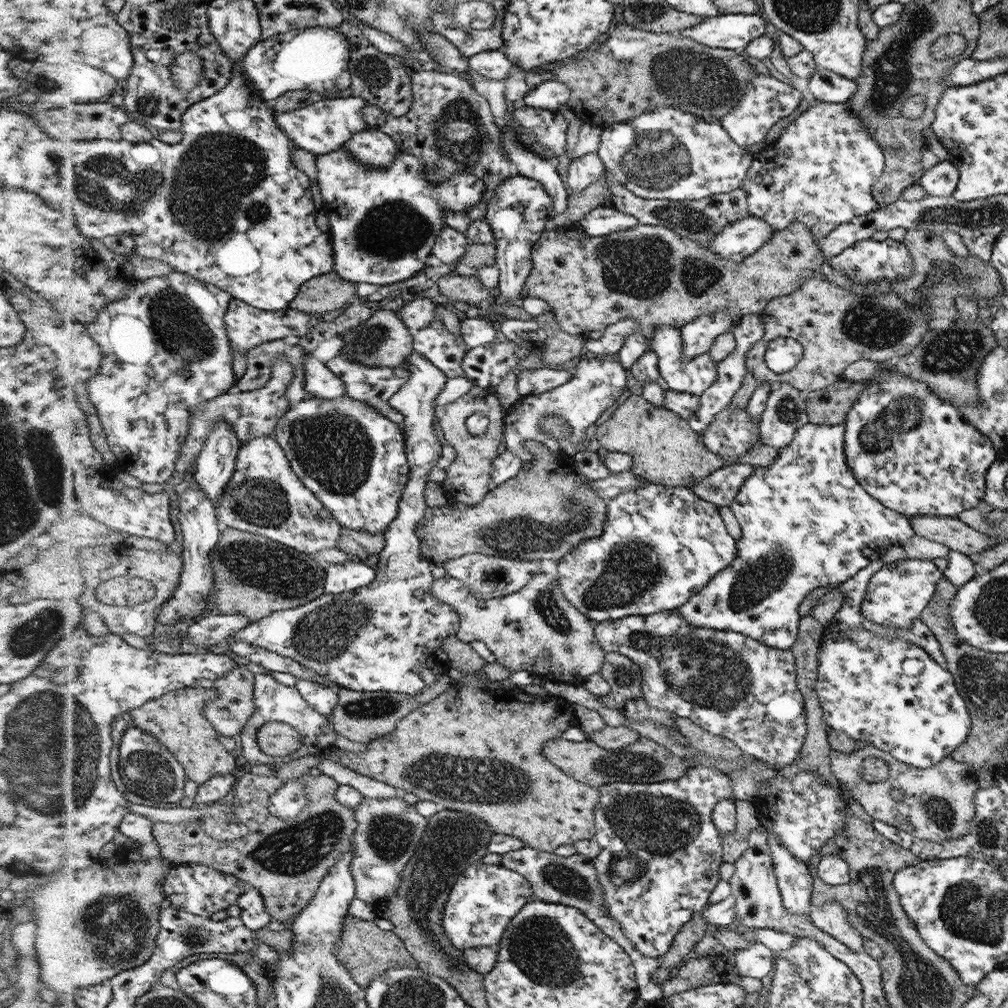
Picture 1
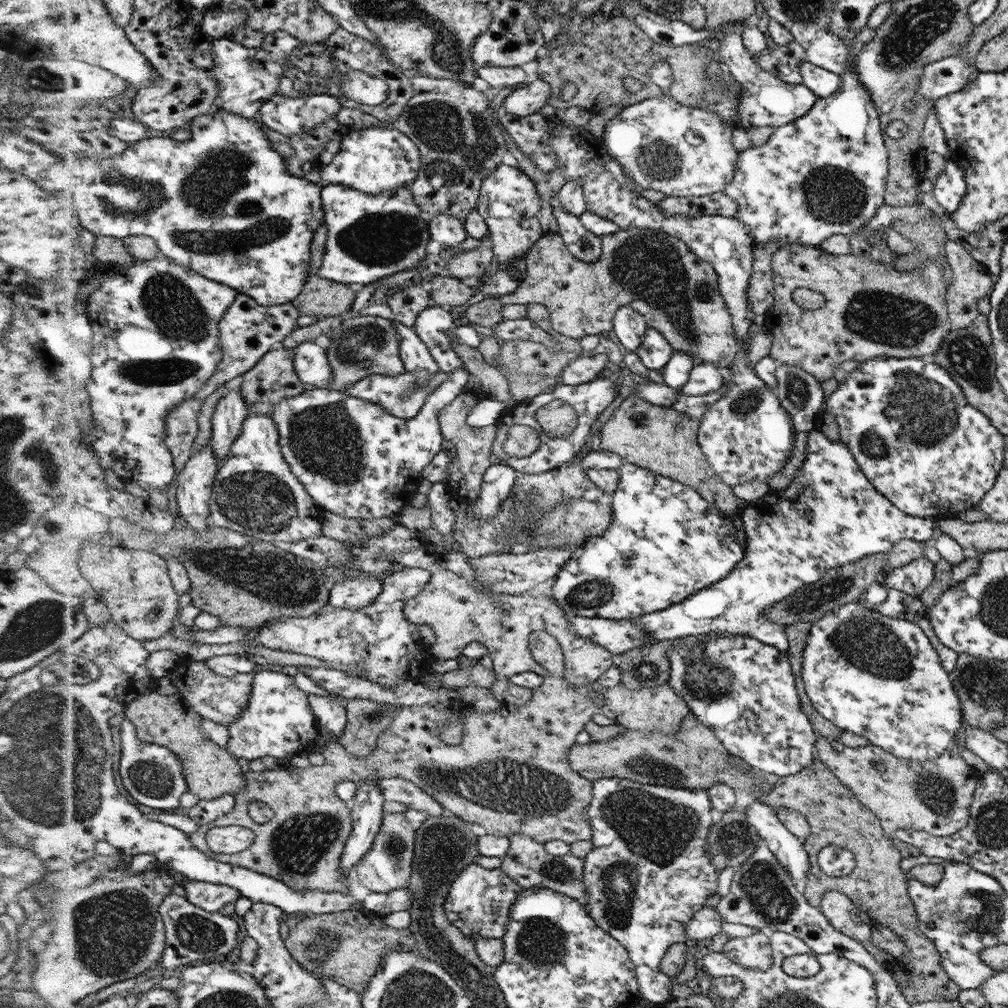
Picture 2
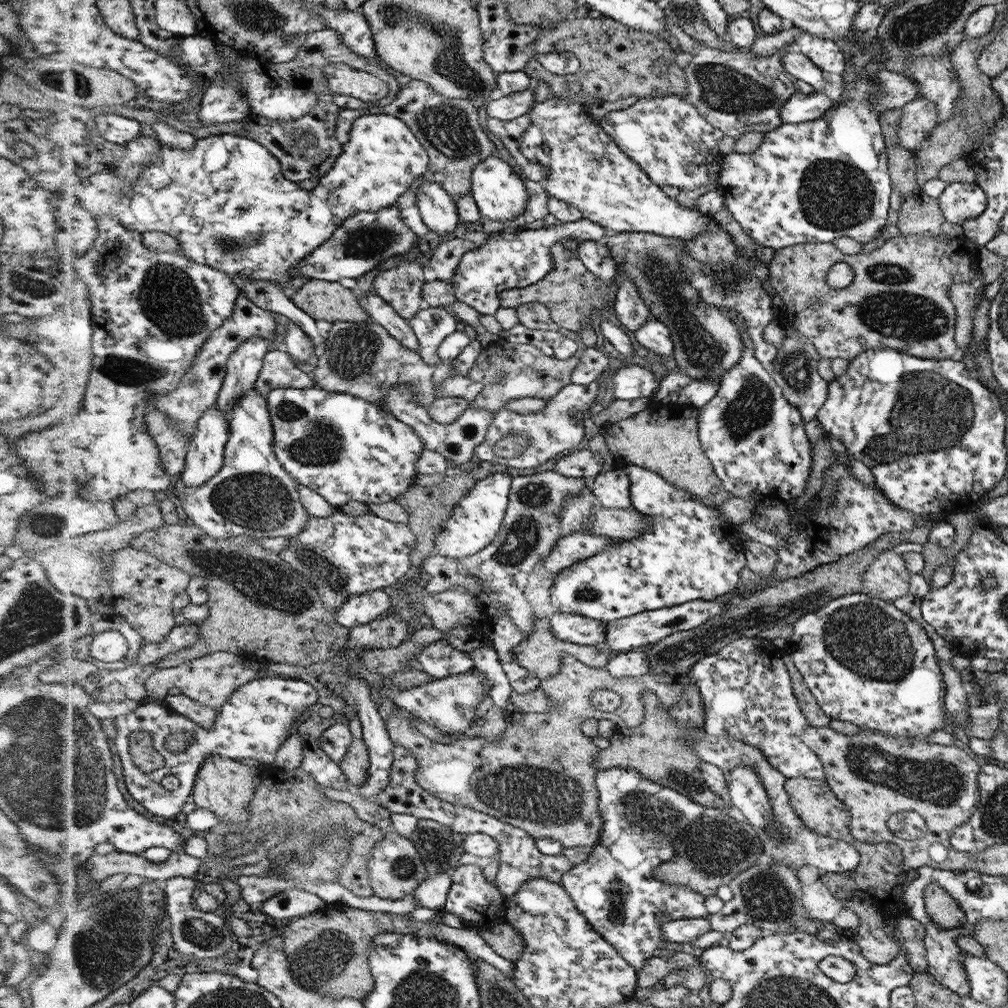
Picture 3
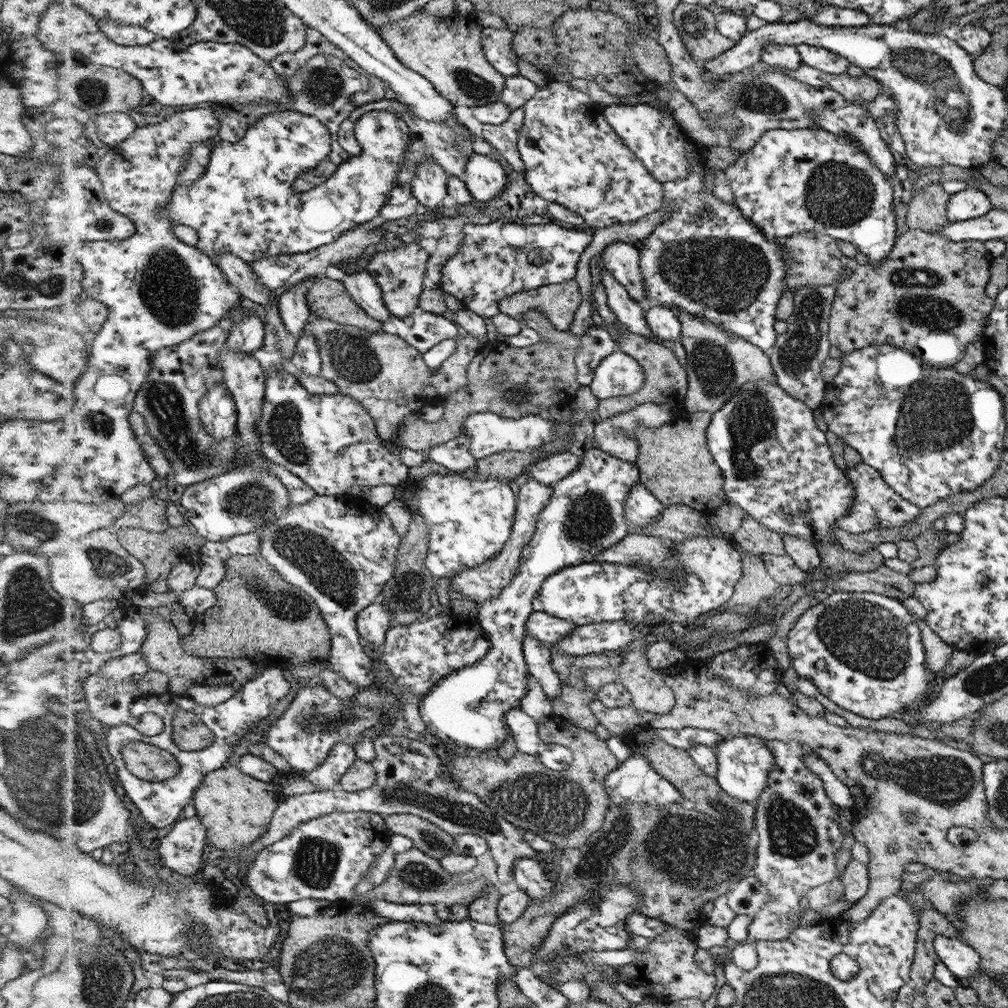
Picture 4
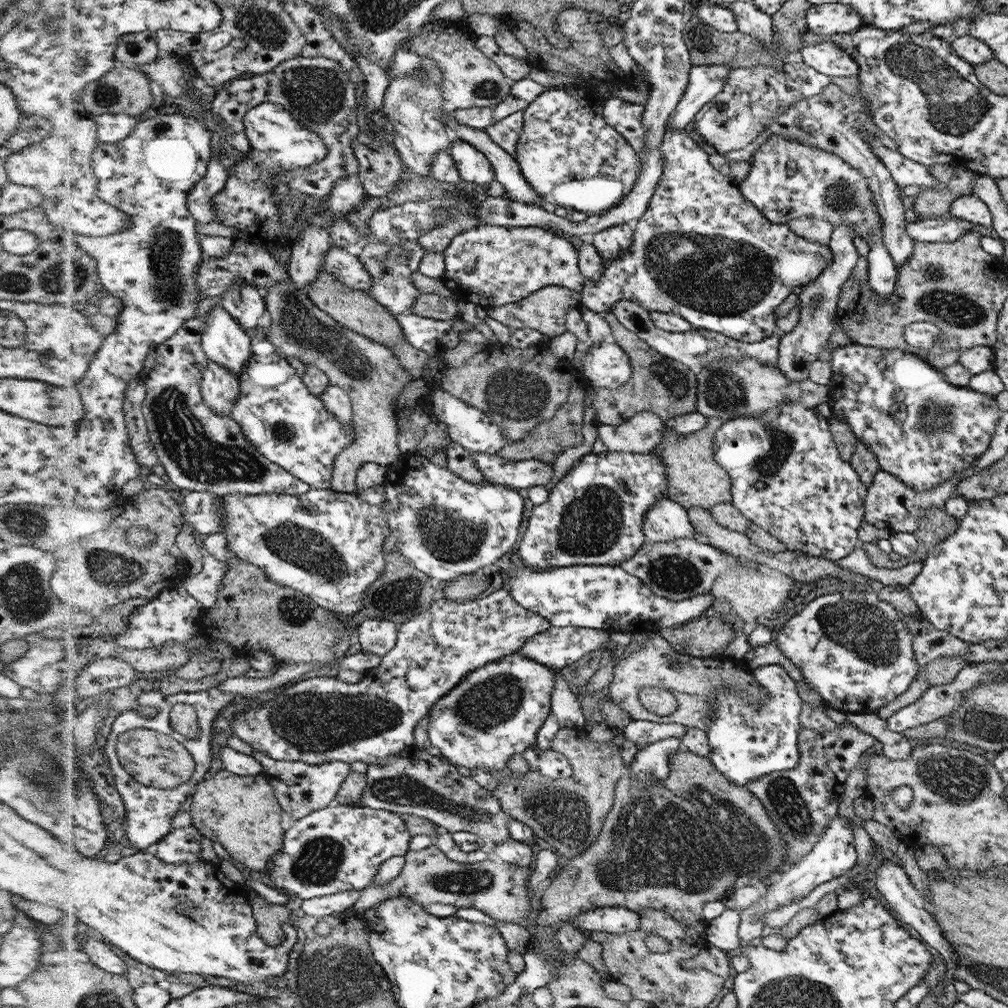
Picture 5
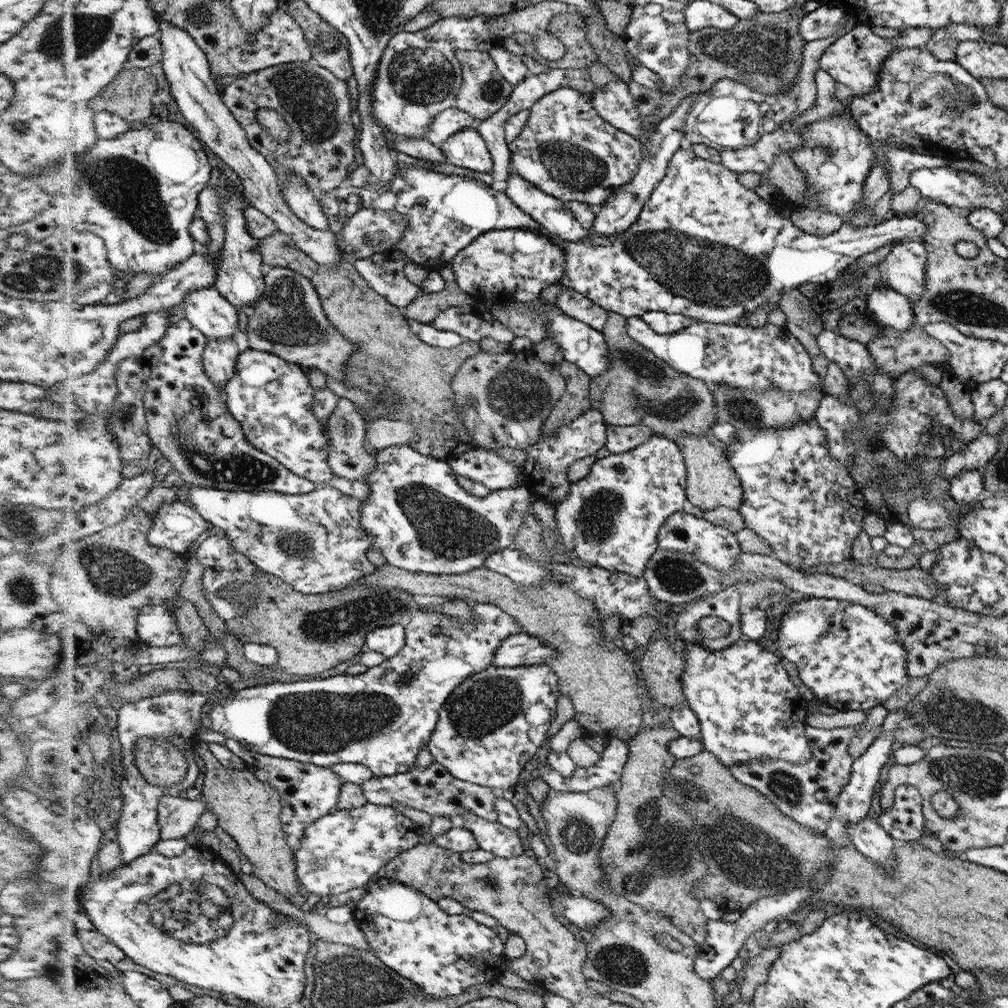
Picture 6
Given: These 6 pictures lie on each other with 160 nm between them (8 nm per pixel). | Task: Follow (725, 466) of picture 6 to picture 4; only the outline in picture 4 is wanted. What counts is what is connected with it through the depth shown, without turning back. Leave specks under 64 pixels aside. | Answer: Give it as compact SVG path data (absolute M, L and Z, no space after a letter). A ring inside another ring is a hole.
M707 411L690 413L686 420L672 419L656 428L635 428L639 451L634 463L642 472L639 480L666 507L684 505L710 514L727 502L722 471L707 445L706 427L712 414Z

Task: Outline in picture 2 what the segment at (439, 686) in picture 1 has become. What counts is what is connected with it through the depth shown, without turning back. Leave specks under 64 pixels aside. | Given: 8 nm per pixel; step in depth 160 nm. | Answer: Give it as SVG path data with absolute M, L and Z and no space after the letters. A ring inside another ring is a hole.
M348 699L345 704L346 726L339 736L348 754L366 758L376 748L377 738L390 726L402 706L370 699Z

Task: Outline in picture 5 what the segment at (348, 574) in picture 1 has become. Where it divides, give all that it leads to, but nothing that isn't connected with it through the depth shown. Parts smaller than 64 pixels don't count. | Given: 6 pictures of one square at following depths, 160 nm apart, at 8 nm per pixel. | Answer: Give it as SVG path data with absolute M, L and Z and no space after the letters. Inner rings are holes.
M364 620L358 626L357 644L364 653L376 654L381 658L386 655L397 642L397 625L389 621Z

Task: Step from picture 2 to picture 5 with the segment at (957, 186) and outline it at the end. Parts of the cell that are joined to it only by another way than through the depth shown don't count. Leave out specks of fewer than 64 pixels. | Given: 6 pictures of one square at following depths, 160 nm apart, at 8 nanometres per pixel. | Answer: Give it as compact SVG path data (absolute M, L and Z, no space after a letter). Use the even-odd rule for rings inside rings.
M975 195L959 197L949 210L956 219L967 220L977 226L984 227L984 231L993 234L992 212L987 204Z

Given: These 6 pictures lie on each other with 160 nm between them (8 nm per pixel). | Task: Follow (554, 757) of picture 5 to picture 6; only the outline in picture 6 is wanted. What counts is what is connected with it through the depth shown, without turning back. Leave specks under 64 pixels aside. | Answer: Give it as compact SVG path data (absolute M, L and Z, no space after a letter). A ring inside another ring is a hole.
M613 738L605 744L603 757L596 765L576 767L569 777L561 775L544 762L536 764L536 772L555 791L584 792L610 785L617 787L628 756L629 746L623 740Z

